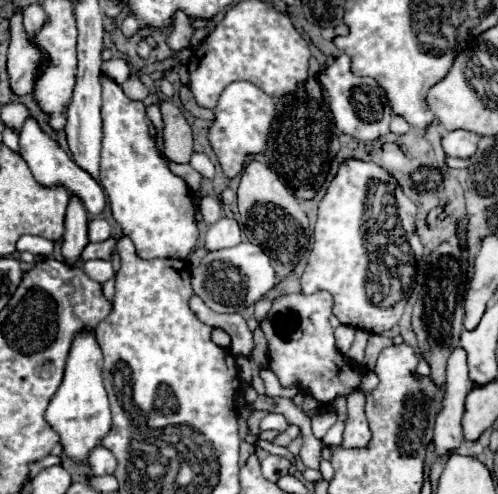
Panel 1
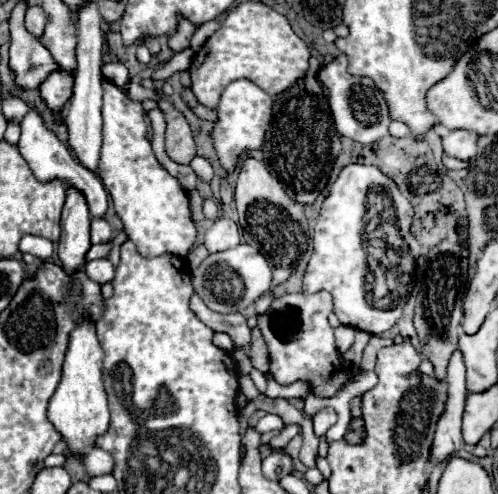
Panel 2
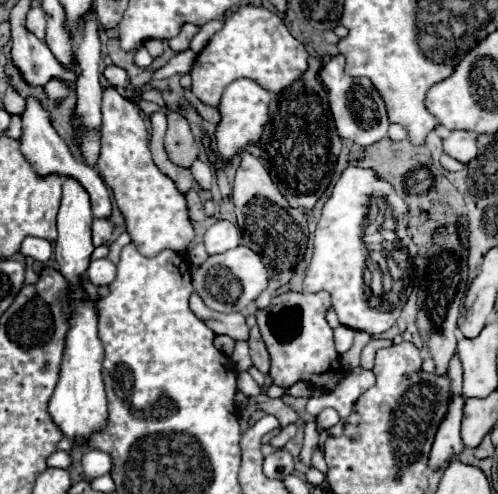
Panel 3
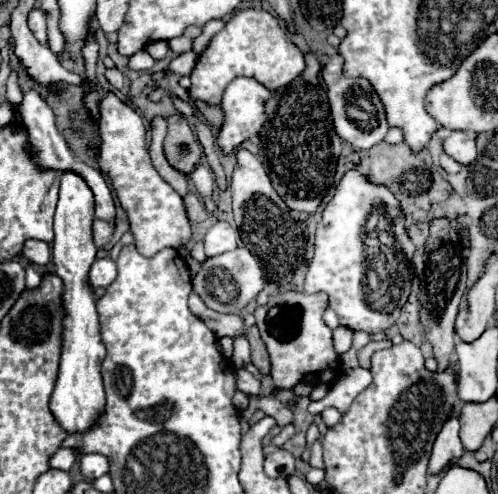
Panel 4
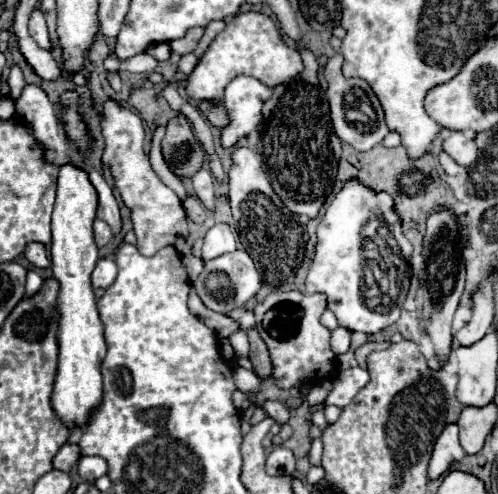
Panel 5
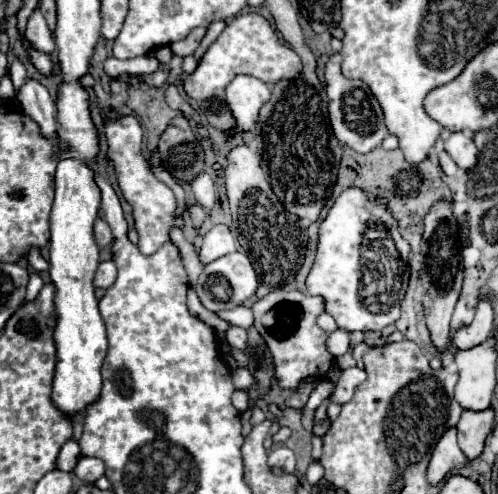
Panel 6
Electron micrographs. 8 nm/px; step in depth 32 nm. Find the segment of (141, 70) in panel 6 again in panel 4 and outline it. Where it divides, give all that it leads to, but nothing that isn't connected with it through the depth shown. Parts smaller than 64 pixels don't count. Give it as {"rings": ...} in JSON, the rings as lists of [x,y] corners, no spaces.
{"rings":[[[142,48],[140,52],[136,52],[132,58],[130,58],[130,64],[128,64],[130,68],[134,68],[134,70],[150,70],[152,66],[154,66],[154,58]]]}

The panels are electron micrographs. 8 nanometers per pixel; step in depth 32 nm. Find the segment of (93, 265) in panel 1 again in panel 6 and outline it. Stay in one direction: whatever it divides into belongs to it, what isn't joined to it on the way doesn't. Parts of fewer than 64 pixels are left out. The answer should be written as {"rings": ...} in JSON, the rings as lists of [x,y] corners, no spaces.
{"rings":[[[104,260],[98,264],[94,274],[94,286],[96,288],[110,288],[116,280],[116,264],[112,260]]]}

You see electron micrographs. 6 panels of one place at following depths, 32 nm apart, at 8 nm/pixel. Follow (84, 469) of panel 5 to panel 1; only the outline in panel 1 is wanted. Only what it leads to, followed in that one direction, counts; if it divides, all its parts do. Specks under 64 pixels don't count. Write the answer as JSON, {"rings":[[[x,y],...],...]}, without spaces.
{"rings":[[[96,446],[88,460],[88,466],[90,466],[92,476],[104,476],[104,474],[114,474],[118,460],[114,458],[114,454],[108,448]]]}

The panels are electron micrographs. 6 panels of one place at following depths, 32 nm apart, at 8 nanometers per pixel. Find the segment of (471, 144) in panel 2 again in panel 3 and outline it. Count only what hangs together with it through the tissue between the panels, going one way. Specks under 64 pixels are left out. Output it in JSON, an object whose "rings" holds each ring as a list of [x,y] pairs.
{"rings":[[[454,130],[448,138],[444,138],[444,152],[460,162],[470,162],[476,156],[476,132]]]}

